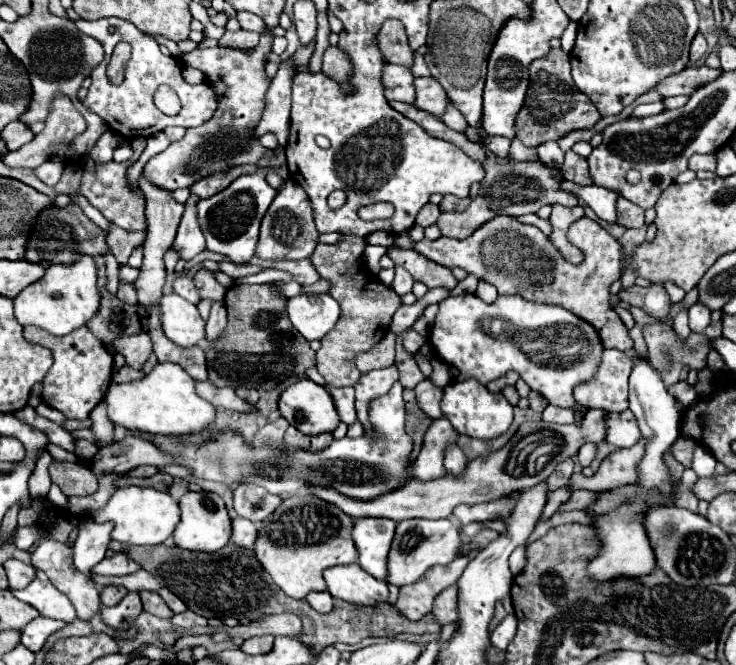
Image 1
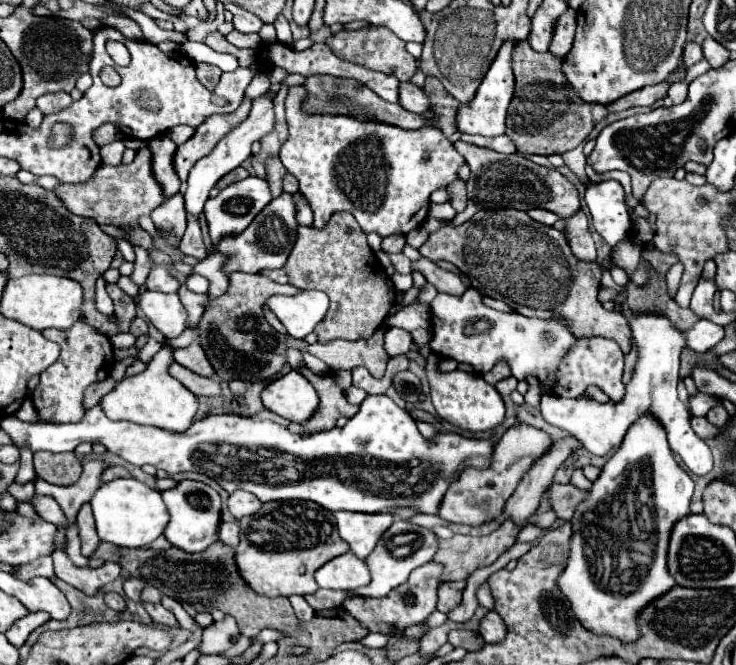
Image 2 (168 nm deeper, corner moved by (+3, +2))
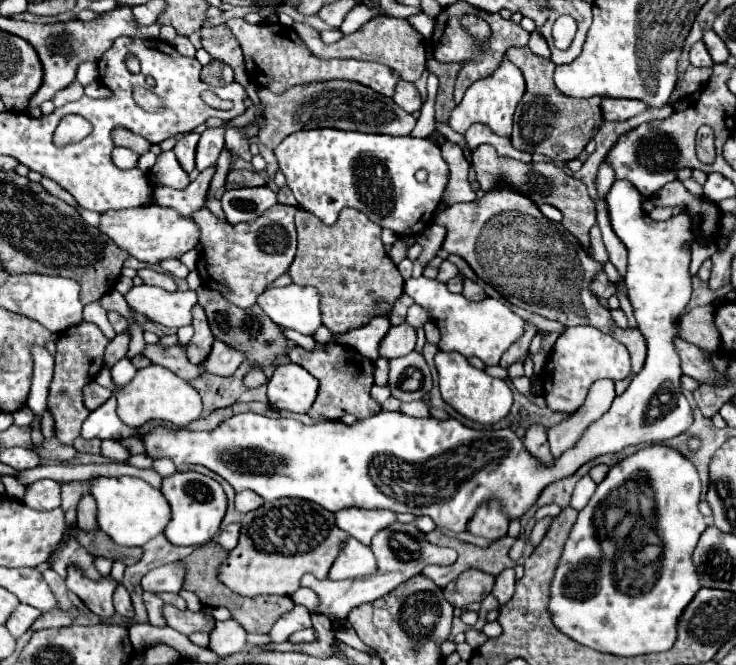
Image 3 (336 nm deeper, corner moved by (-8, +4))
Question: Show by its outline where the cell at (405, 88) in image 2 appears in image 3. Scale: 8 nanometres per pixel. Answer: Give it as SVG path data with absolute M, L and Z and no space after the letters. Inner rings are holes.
M404 80L398 82L396 94L392 96L392 100L394 100L400 108L404 108L406 112L410 112L410 114L412 114L412 112L418 112L418 110L422 108L422 96L420 96L420 92L416 90L414 84L404 82Z

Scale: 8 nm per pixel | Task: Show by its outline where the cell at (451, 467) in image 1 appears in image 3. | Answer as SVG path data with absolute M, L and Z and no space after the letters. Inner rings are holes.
M418 400L418 402L406 402L406 404L402 404L402 406L400 406L400 412L404 412L404 414L410 414L410 416L424 416L424 418L428 418L428 416L430 416L430 410L428 410L426 402L422 402L422 400Z

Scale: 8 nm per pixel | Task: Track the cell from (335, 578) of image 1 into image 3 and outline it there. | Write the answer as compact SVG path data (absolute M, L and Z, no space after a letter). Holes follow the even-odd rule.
M348 538L346 546L338 554L336 562L330 568L330 580L348 580L348 578L362 578L374 574L376 558L370 546L356 542L356 538Z

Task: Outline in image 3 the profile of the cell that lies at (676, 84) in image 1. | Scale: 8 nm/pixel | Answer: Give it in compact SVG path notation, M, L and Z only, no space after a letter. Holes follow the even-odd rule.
M604 98L602 100L602 110L606 120L628 120L644 110L648 110L646 102L640 100L614 100L614 98Z

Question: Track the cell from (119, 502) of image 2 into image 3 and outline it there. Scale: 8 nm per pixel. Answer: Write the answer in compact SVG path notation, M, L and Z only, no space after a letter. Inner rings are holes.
M96 478L92 496L98 504L100 530L104 530L120 546L144 546L154 536L162 534L172 520L172 510L164 494L140 478Z

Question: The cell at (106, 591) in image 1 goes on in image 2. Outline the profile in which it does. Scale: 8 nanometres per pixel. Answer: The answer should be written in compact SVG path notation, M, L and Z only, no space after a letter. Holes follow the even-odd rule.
M107 592L107 594L105 594L105 604L107 604L109 608L117 610L117 612L123 612L123 610L125 610L125 600L123 600L123 596L119 596L119 594L115 594L115 592Z

